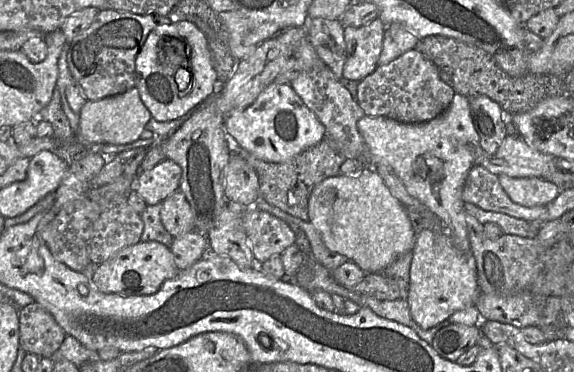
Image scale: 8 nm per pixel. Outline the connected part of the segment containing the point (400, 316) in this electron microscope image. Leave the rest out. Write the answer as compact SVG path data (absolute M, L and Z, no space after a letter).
M367 297L362 301L362 307L363 306L371 308L374 313L382 318L395 321L413 329L416 334L428 344L431 344L434 335L439 329L451 324L448 321L444 321L430 329L421 328L411 317L410 305L407 299L389 301L379 300L374 297Z

